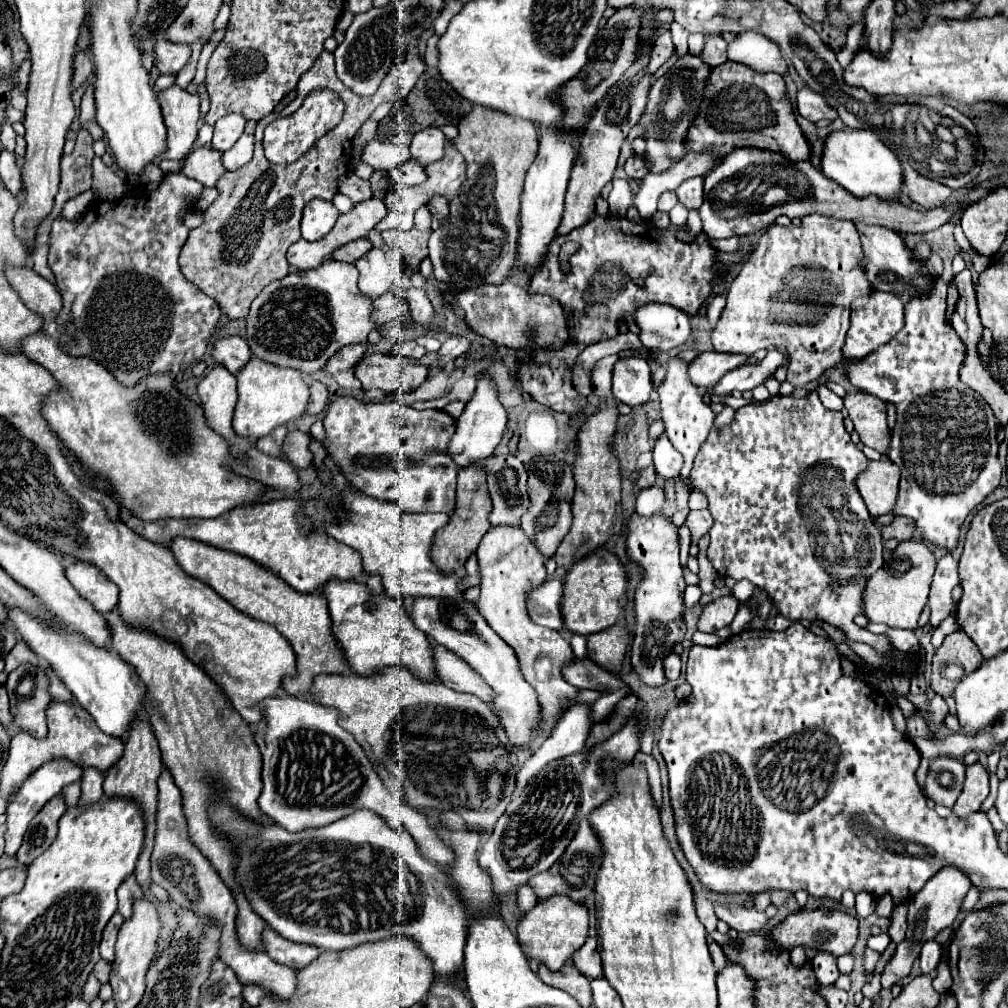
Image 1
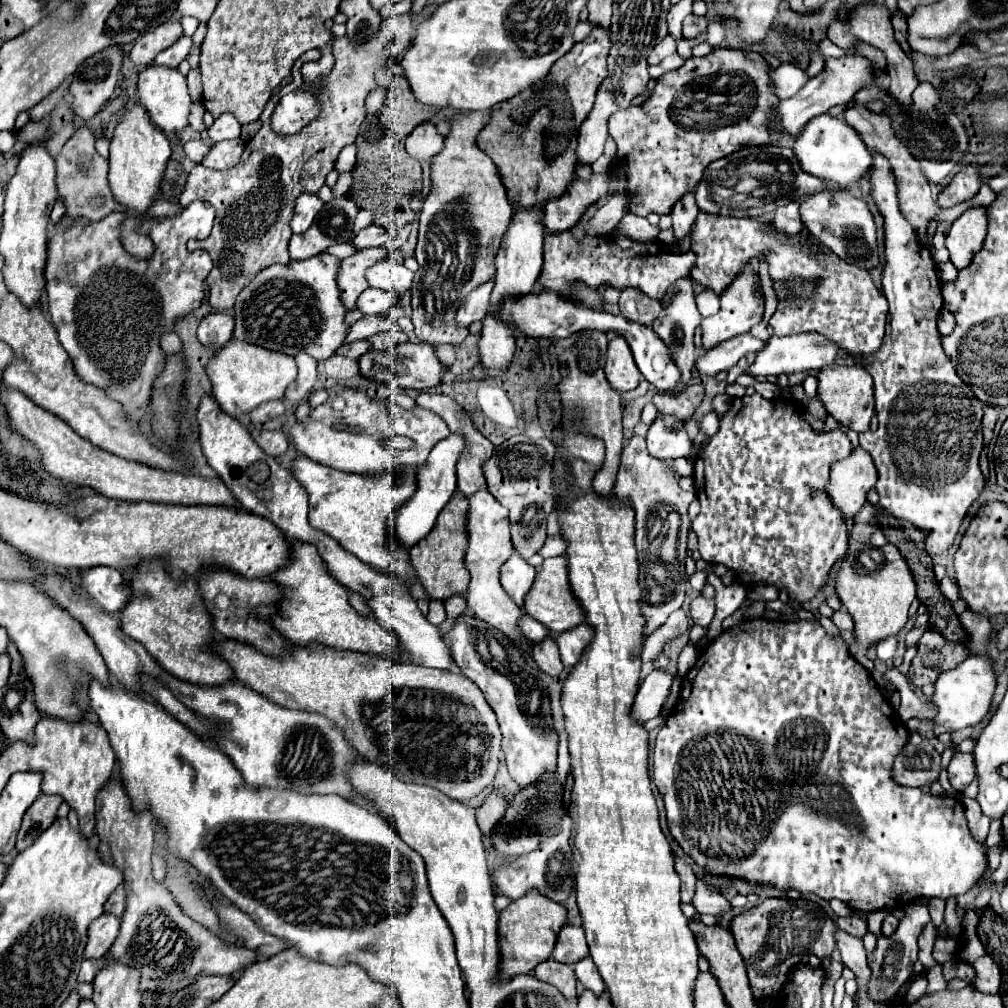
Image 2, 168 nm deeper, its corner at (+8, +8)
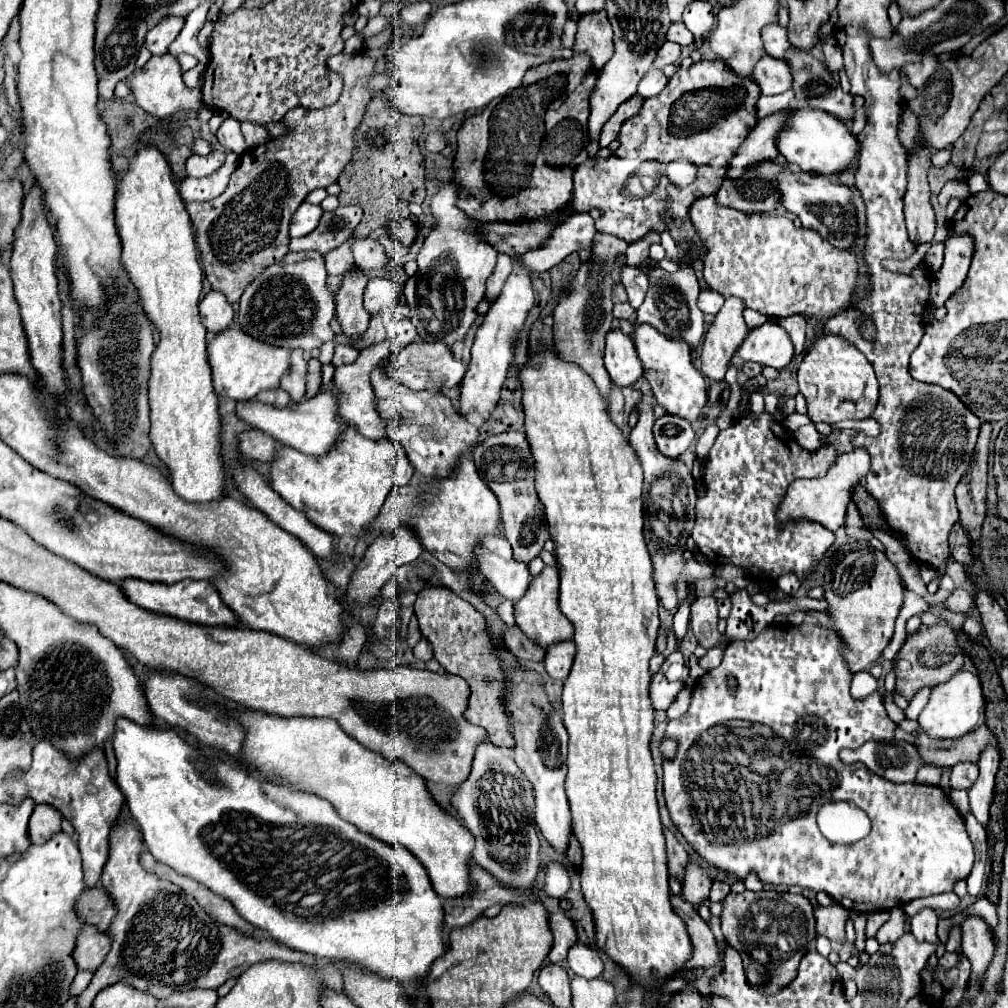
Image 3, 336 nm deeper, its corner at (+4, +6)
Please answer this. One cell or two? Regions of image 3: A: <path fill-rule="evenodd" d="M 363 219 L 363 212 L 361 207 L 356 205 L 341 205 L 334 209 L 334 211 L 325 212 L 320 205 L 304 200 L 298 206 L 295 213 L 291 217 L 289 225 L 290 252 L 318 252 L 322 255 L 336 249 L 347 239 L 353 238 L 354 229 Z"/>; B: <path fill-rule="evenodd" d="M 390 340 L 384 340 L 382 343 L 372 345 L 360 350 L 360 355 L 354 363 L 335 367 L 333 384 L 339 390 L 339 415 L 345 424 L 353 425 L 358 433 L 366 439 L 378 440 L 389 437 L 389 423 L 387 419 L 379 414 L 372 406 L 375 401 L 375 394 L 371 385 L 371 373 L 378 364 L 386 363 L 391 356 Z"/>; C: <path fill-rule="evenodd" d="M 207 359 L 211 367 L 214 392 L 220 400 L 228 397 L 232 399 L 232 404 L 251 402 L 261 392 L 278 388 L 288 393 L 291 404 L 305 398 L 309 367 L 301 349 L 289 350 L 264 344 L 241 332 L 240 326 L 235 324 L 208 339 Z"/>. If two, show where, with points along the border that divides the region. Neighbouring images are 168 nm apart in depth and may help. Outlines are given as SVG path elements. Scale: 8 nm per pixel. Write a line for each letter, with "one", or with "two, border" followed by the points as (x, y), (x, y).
A: two, border (324, 211), (318, 223), (309, 233), (291, 238)
B: one
C: two, border (291, 350), (289, 354), (289, 368), (279, 381), (280, 387)

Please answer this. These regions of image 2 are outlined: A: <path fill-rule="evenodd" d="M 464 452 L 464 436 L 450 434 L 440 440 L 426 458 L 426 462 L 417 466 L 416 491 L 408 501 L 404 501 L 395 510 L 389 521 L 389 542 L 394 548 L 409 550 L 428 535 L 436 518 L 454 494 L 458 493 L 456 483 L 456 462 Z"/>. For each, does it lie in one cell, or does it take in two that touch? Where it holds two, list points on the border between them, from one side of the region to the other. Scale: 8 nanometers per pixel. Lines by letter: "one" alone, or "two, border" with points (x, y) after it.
A: one

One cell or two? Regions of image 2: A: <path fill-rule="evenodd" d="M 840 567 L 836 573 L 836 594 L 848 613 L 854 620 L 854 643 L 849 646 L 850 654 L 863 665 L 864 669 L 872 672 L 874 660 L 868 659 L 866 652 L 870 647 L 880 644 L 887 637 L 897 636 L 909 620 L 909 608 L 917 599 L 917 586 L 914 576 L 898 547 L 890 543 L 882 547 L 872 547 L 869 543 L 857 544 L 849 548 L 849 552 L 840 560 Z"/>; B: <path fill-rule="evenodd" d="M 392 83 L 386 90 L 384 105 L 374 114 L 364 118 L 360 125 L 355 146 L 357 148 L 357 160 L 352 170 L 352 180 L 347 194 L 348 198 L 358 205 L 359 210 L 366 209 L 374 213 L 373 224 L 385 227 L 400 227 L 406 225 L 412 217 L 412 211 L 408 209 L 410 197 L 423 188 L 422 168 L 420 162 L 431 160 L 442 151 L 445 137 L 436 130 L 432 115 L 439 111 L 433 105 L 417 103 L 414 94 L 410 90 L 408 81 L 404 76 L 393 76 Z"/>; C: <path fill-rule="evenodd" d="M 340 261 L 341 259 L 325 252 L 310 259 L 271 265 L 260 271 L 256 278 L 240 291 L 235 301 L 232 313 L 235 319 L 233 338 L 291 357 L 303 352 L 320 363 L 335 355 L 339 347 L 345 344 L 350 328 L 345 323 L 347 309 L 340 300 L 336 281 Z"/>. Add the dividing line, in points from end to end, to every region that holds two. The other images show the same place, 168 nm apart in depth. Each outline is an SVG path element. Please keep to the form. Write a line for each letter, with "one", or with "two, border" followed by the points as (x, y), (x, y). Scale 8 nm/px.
A: one
B: two, border (431, 121), (422, 122), (404, 139), (405, 150), (419, 162)
C: one

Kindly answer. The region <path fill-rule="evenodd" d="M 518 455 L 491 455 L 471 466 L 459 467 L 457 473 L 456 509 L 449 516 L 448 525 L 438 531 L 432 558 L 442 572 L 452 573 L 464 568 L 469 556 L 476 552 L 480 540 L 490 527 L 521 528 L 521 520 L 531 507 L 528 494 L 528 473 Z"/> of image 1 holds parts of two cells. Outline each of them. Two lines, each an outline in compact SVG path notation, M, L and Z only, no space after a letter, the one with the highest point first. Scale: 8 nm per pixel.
M491 455L482 462L485 468L487 489L492 498L492 509L489 516L491 526L512 526L521 528L521 520L531 507L528 494L528 473L524 461L518 461L518 455Z
M472 462L471 466L459 467L456 509L449 516L448 525L436 534L432 549L432 558L440 571L452 573L465 567L464 563L473 552L476 552L480 540L491 527L489 516L492 506L483 462Z

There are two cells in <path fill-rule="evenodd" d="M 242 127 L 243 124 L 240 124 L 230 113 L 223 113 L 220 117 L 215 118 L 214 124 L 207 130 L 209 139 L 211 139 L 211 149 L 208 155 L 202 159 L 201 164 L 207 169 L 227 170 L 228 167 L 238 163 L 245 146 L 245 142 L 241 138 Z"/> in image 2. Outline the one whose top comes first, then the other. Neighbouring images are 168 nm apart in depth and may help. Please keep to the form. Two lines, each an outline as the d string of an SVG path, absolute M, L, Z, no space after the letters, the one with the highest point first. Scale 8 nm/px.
M223 113L215 118L214 124L207 130L211 143L221 143L229 139L241 138L243 124L235 119L230 113Z
M242 138L229 139L221 143L211 143L208 155L202 159L201 164L207 169L227 170L228 167L238 163L244 151L245 142Z

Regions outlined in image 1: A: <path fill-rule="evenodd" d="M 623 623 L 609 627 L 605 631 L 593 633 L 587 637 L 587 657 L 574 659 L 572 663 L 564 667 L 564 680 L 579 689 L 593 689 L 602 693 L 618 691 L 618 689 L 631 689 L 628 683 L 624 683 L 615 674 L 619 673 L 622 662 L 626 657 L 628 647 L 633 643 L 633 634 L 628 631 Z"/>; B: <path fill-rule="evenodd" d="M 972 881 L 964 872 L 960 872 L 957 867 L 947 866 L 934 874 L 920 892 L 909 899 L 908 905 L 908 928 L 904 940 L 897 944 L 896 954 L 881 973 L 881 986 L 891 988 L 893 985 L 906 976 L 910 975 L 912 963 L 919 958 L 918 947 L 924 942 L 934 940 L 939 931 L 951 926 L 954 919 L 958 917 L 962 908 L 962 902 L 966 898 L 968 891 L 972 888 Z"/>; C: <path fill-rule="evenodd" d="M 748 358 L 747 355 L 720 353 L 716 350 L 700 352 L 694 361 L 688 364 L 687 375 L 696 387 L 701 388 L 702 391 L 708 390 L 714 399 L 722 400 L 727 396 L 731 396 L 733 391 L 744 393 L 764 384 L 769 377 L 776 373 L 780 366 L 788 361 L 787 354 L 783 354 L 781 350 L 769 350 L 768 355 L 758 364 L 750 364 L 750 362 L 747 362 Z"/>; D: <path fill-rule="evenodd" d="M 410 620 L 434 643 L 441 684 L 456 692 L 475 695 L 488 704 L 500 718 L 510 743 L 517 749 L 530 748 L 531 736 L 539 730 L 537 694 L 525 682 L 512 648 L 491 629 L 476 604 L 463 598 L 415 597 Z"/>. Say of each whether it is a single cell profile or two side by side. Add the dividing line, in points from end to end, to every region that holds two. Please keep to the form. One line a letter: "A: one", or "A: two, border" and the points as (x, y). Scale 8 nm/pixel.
A: two, border (586, 657), (600, 666), (614, 674)
B: one
C: two, border (746, 362), (728, 370), (708, 390)
D: two, border (434, 643), (457, 654), (484, 681), (492, 691), (493, 707)

